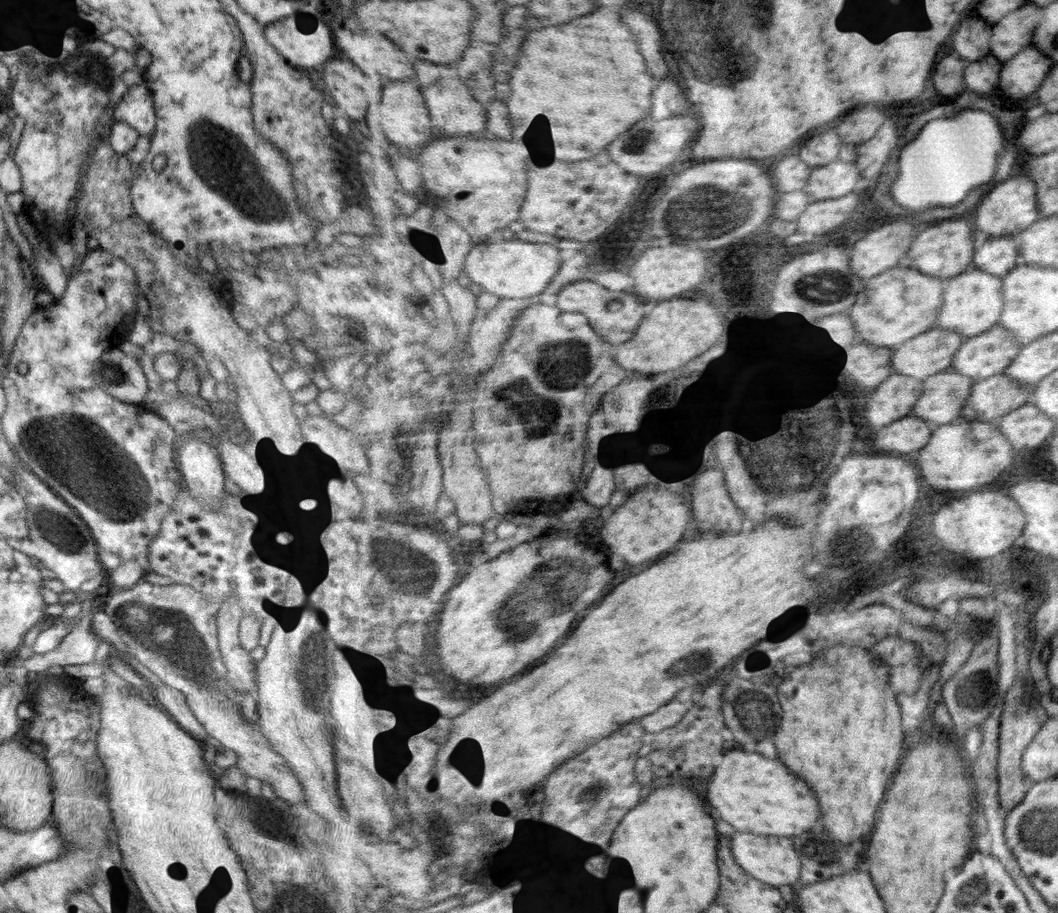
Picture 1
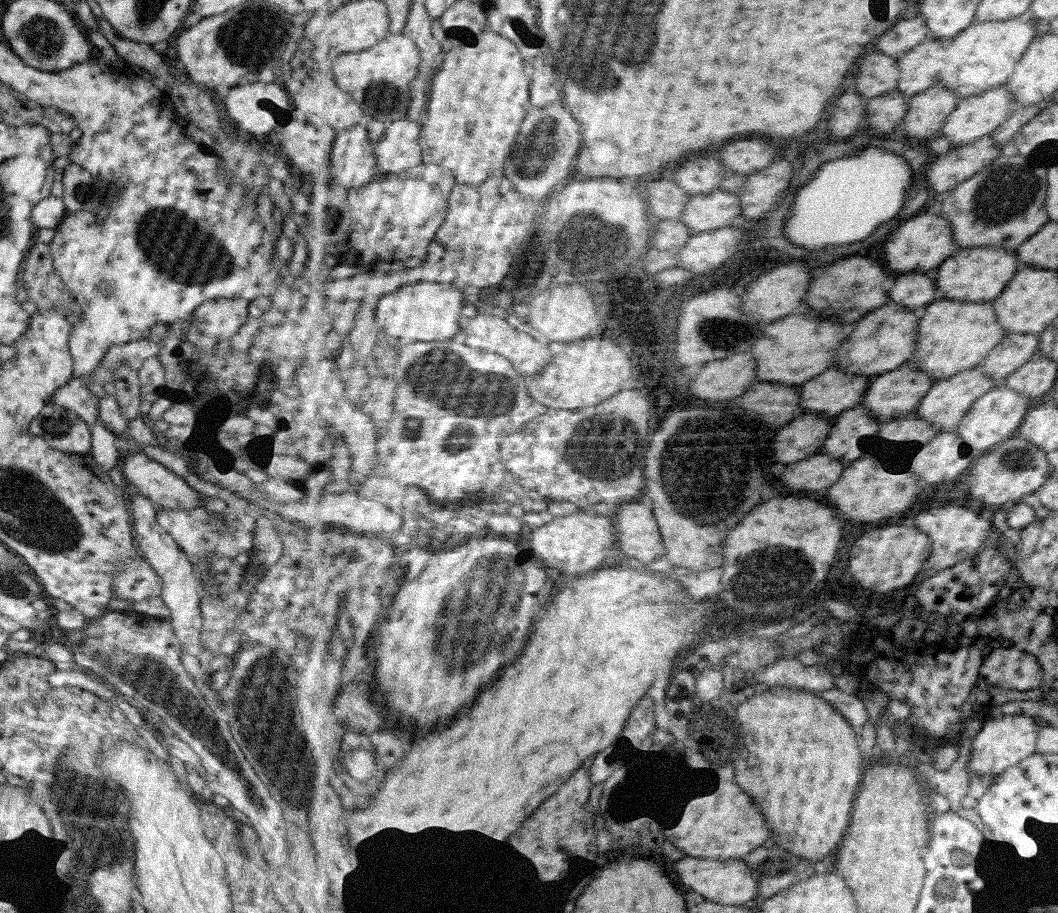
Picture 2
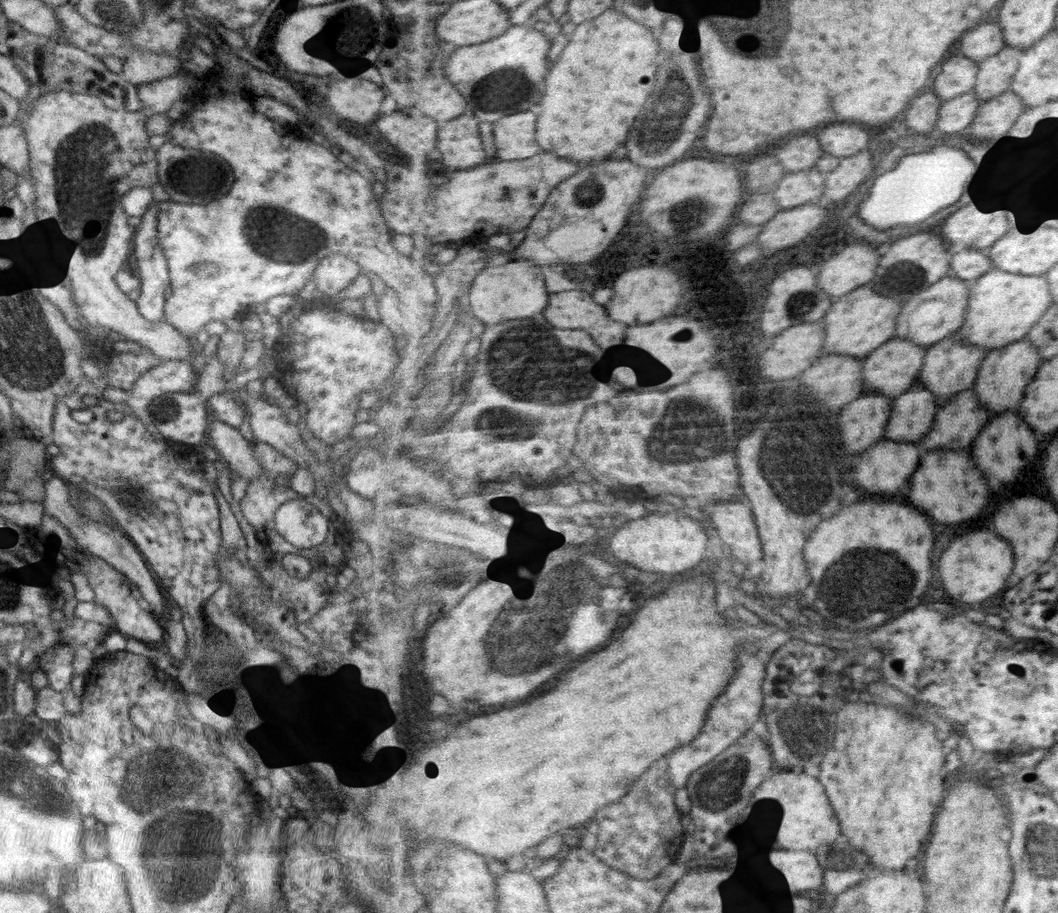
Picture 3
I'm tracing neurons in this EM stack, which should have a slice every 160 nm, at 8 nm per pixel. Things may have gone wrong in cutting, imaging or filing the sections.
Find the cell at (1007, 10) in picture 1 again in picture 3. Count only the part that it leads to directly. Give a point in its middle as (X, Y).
(987, 41)

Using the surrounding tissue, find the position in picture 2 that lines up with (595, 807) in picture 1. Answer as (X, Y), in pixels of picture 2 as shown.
(559, 860)

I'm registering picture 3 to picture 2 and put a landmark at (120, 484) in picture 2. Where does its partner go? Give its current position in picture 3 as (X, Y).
(218, 466)

